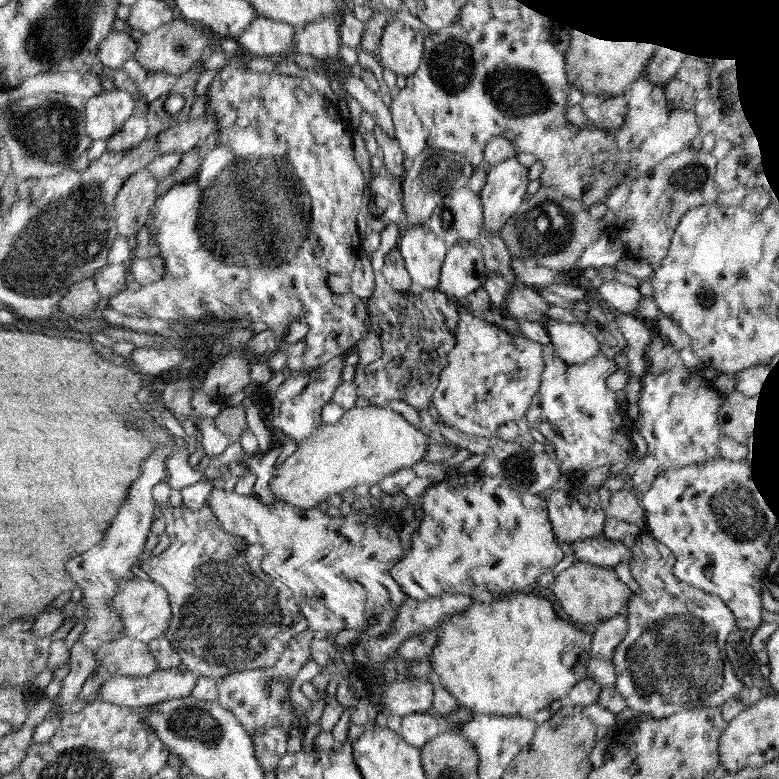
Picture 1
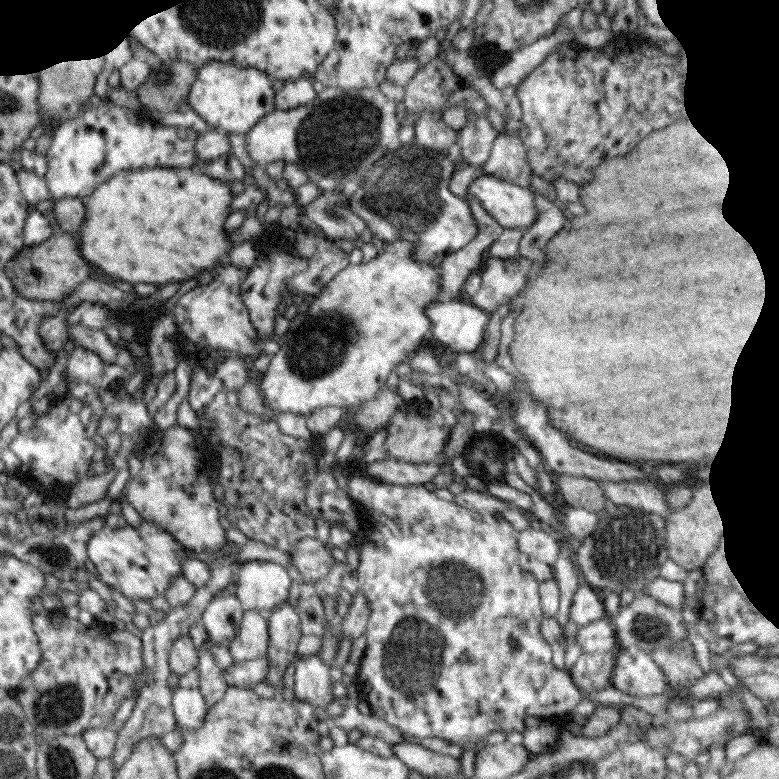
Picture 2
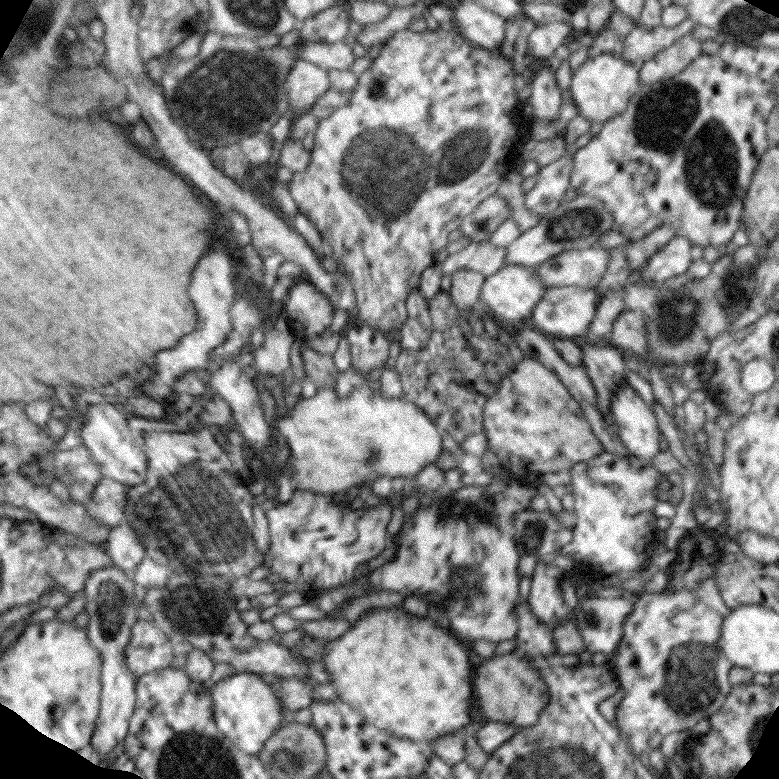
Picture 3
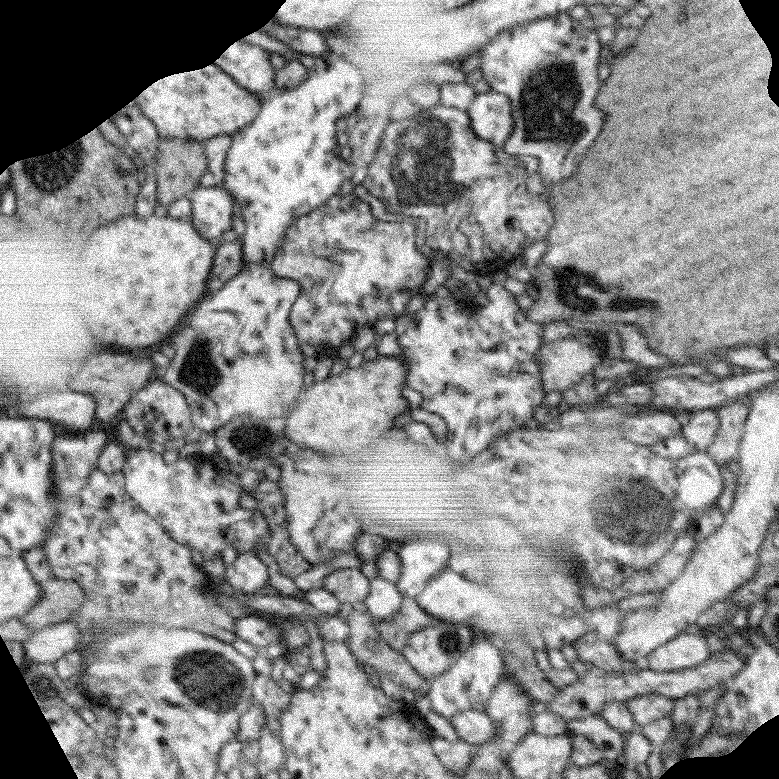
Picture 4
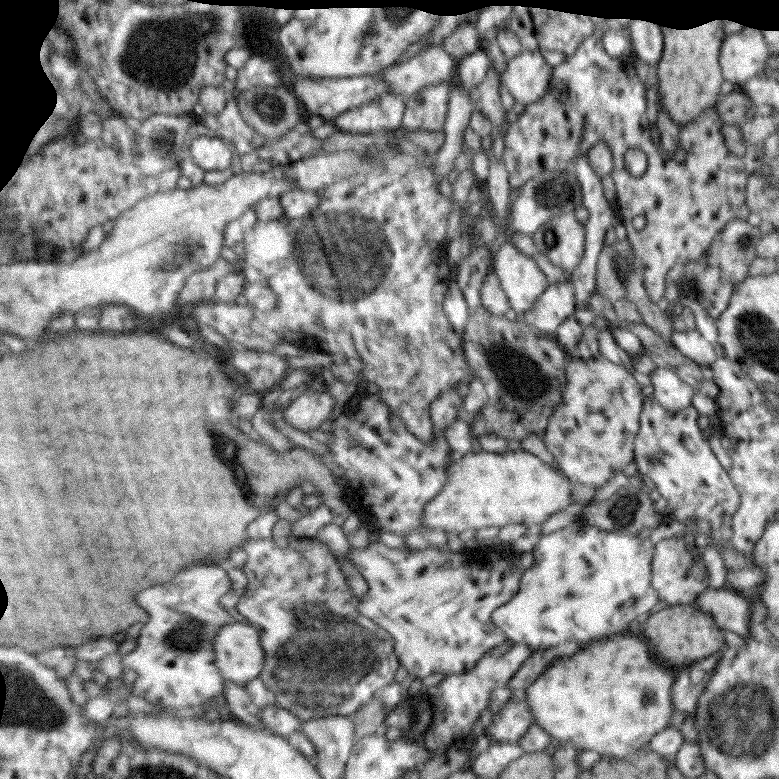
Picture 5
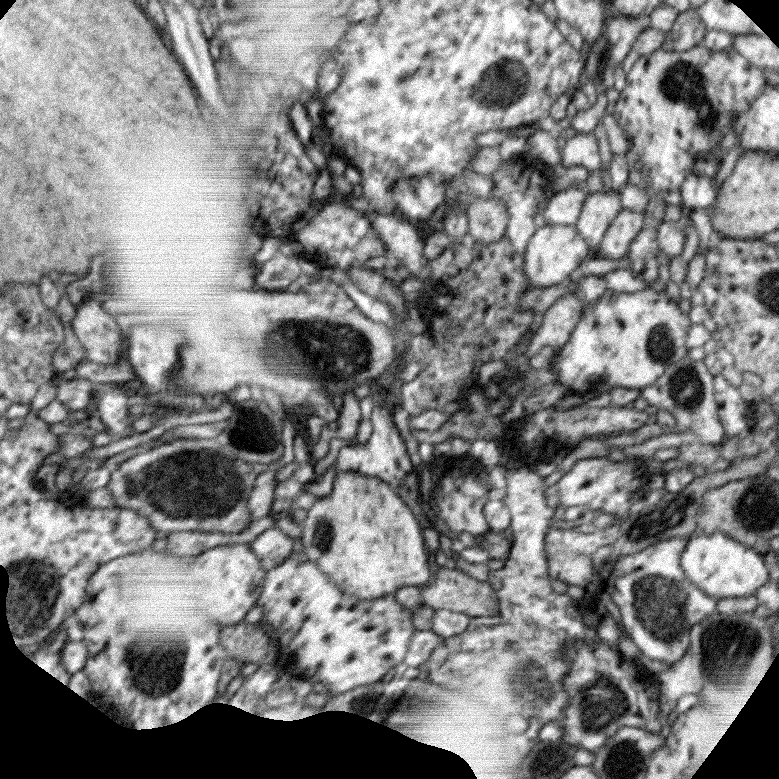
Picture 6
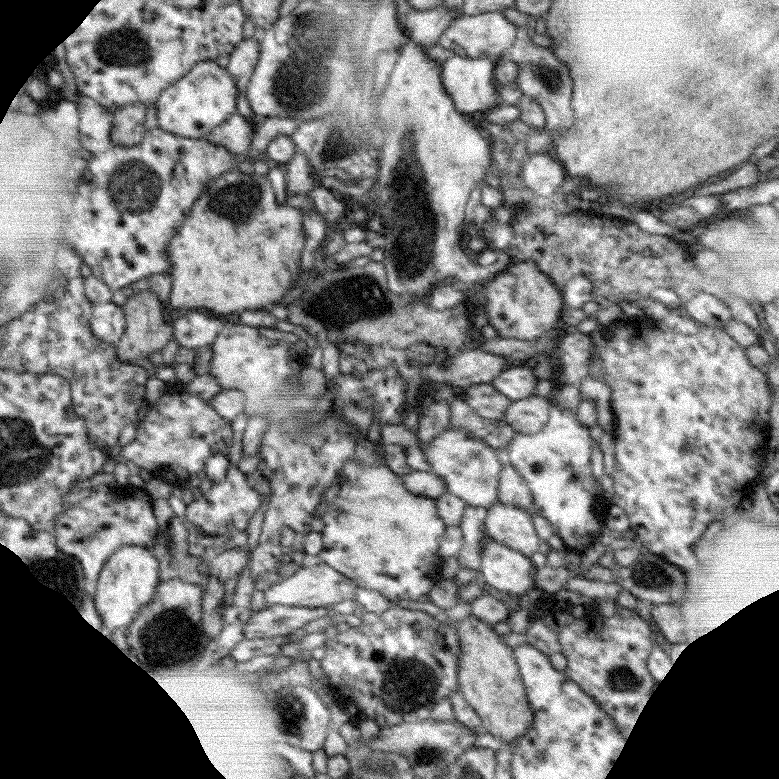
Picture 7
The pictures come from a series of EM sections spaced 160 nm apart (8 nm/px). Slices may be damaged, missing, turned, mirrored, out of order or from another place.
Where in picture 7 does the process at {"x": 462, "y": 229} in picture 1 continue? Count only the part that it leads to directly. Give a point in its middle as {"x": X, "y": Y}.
{"x": 512, "y": 528}

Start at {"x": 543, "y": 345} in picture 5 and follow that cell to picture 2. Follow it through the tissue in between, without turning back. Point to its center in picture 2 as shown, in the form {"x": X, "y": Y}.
{"x": 253, "y": 451}

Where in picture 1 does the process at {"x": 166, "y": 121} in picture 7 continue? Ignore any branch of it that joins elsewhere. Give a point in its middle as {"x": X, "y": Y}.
{"x": 395, "y": 770}

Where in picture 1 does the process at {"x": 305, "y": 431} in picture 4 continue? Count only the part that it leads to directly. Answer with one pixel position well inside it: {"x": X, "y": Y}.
{"x": 366, "y": 445}

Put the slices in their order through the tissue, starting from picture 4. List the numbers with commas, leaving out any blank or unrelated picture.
4, 5, 1, 3, 2, 6, 7

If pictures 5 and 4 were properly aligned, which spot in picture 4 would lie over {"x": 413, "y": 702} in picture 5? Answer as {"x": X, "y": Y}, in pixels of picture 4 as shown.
{"x": 332, "y": 168}

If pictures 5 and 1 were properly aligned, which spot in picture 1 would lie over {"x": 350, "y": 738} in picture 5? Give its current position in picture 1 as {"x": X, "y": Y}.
{"x": 269, "y": 690}

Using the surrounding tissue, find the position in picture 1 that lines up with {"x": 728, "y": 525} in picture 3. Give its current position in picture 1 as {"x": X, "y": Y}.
{"x": 693, "y": 367}

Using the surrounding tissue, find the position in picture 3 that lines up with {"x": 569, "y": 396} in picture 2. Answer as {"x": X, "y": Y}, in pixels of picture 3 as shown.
{"x": 165, "y": 253}

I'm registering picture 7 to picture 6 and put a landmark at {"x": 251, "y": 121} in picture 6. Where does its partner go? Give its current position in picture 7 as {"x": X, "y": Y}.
{"x": 651, "y": 242}

